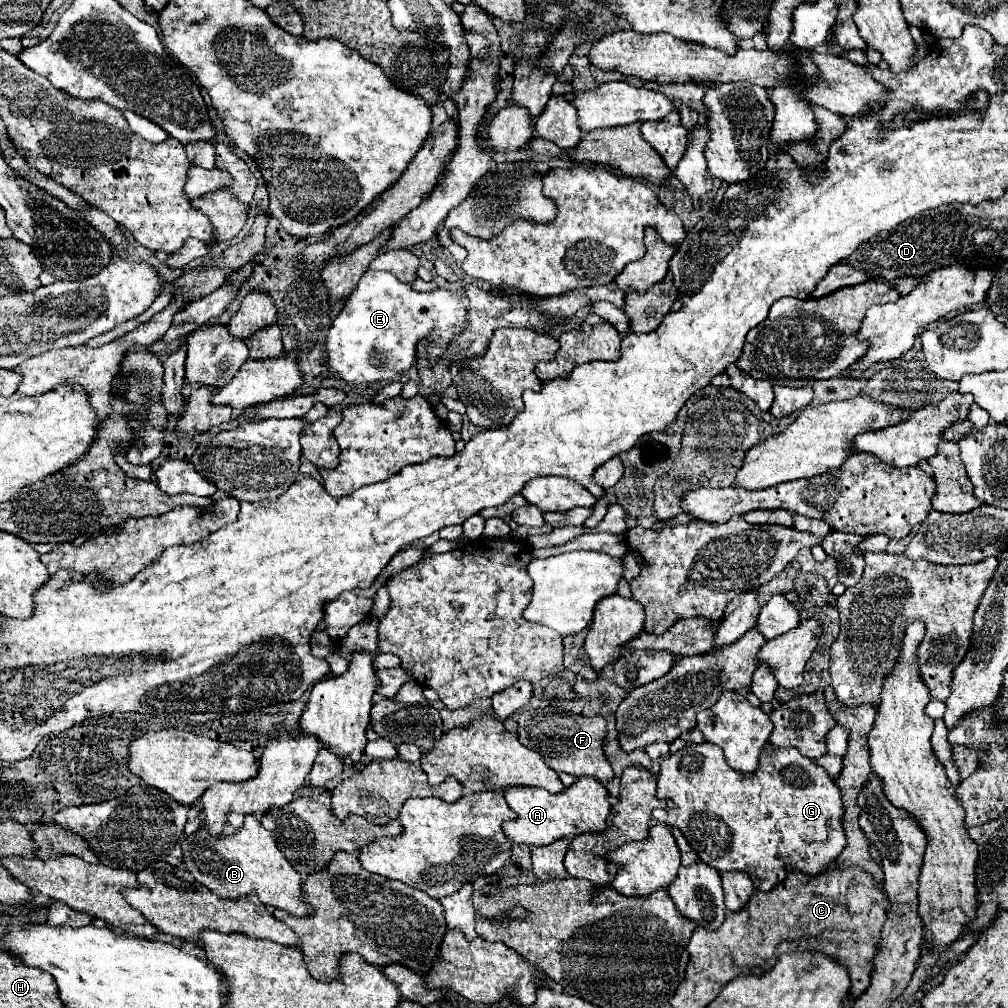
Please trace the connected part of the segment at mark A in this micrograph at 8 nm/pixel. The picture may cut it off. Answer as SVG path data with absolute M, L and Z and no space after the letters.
M587 776L577 778L577 782L561 794L551 794L543 788L507 788L505 800L511 810L517 812L517 820L505 822L503 832L511 842L527 846L547 846L559 838L573 838L585 832L603 832L605 820L611 812L607 788Z

